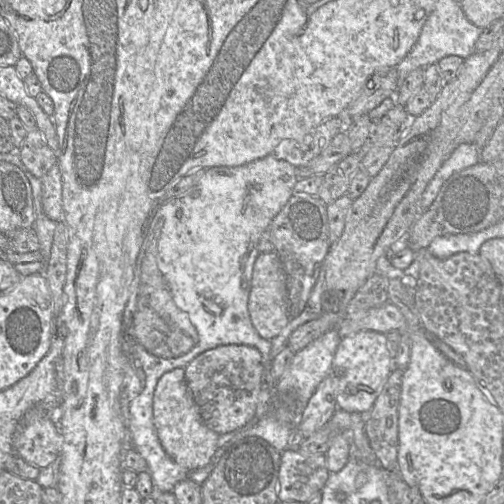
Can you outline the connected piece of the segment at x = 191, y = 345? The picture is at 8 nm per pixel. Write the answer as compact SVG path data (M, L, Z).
M272 154L264 157L262 159L253 161L251 163L245 164L239 167L214 167L207 169L204 174L200 177L198 182L188 189L186 192L181 192L176 197L165 197L163 202L157 204L156 212L152 221L150 223L148 232L145 236L143 243L143 257L140 264L139 276L136 276L132 285L131 285L131 294L129 300L126 304L123 313L122 320L122 351L126 358L126 371L124 373L124 380L122 386L122 393L120 396L120 405L121 405L121 415L123 416L127 430L128 436L131 441L132 447L137 451L142 458L147 462L148 473L150 474L152 483L153 483L153 492L152 498L154 500L157 499L158 494L161 492L171 492L174 489L174 486L185 479L193 480L194 482L201 485L211 474L215 466L217 465L219 459L222 457L224 452L221 449L217 450L216 455L212 456L210 462L204 467L200 467L197 469L189 470L186 469L179 464L177 464L164 450L162 447L159 438L156 433L156 429L153 423L153 395L155 391L155 387L159 378L166 372L171 371L176 368L184 369L196 356L199 354L213 349L220 345L229 345L229 344L240 344L240 345L248 345L256 348L262 358L263 364L263 376L262 376L262 388L259 393L257 408L253 418L242 428L236 429L225 435L220 434L217 441L217 448L221 448L225 441L231 439L232 436L240 434L240 432L248 430L254 427L257 422L267 415L271 411L272 406L272 387L275 385L277 380L274 380L271 374L271 342L270 340L262 338L251 323L251 319L248 312L248 299L249 299L249 290L250 290L250 282L253 272L254 262L259 255L258 251L258 240L260 235L267 229L269 229L269 225L272 220L276 217L276 215L282 210L282 208L286 205L289 199L294 194L294 186L298 181L297 177L297 167L293 166L289 162L281 159L277 159Z

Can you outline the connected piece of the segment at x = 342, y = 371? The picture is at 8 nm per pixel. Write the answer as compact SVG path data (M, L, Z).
M359 331L341 338L334 354L332 374L336 377L336 403L350 414L367 414L394 368L385 334Z

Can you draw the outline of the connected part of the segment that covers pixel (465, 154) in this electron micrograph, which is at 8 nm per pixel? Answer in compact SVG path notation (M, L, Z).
M463 143L455 148L423 192L420 202L422 211L430 207L444 182L454 173L481 162L479 150L473 143Z

